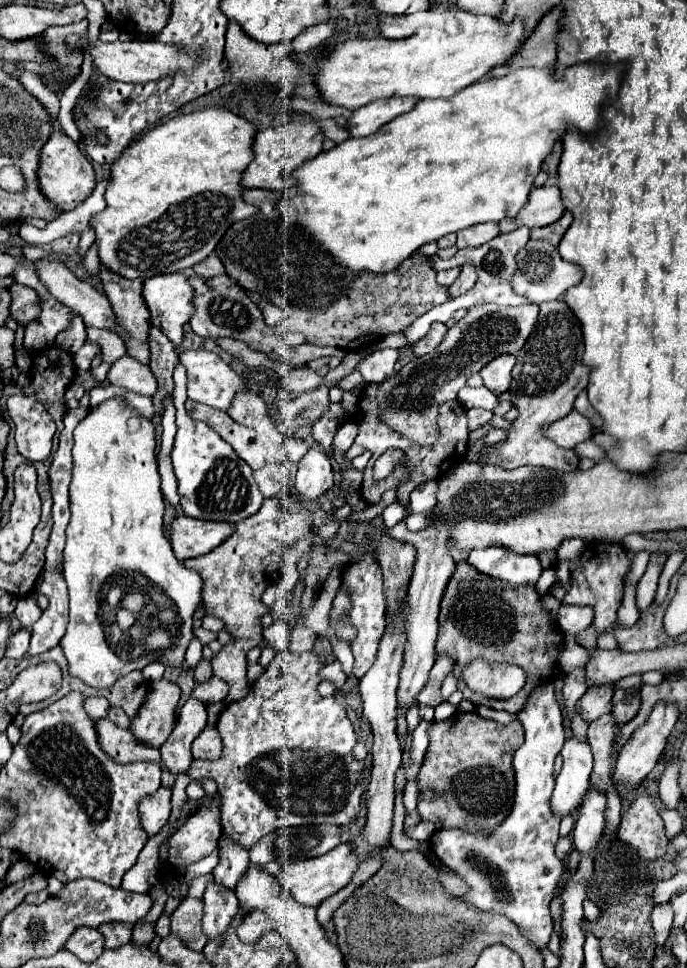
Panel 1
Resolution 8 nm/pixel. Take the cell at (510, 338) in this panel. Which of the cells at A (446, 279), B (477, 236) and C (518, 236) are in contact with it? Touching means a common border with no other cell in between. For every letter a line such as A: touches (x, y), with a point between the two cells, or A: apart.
A: apart
B: apart
C: touches (498, 304)

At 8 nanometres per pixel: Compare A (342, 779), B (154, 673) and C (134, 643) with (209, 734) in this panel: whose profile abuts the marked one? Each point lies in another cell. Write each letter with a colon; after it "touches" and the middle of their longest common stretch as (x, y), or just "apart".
A: touches (221, 748)
B: apart
C: apart

